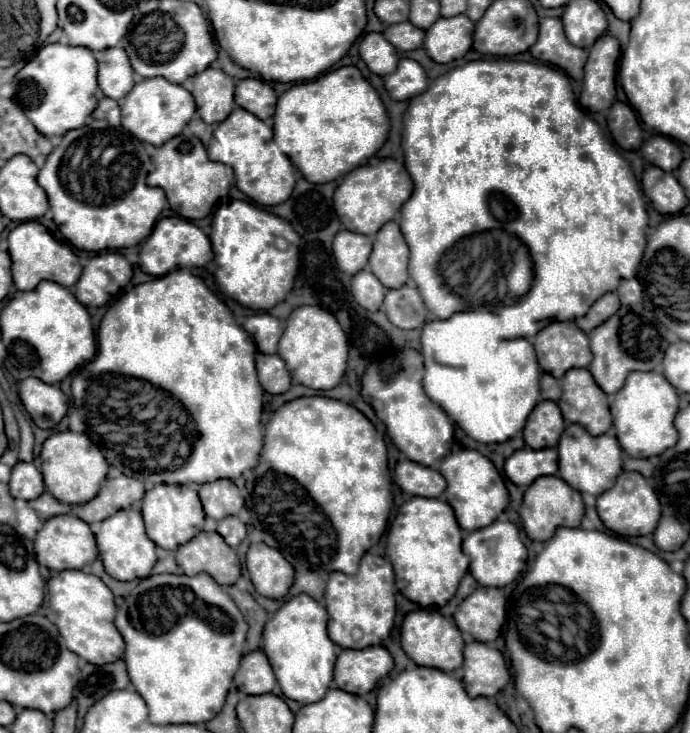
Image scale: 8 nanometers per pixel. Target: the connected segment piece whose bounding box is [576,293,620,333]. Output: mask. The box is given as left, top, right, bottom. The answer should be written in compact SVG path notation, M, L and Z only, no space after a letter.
M606 293L606 295L602 295L602 297L590 307L590 311L588 311L584 317L576 319L576 325L578 325L584 333L588 333L588 331L592 331L596 325L600 325L600 323L604 323L608 317L612 317L612 313L616 313L616 309L620 309L620 299L618 299L618 295L616 295L616 293Z

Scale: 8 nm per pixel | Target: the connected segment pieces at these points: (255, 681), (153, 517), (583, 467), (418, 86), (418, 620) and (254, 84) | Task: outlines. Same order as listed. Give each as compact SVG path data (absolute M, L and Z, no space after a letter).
M262 651L246 653L240 661L240 667L234 675L234 685L246 695L264 695L270 693L276 679L268 659Z
M162 483L146 491L142 499L142 515L144 515L148 537L162 549L176 549L178 545L196 537L196 533L200 533L204 527L204 509L200 497L188 485Z
M568 425L564 429L558 443L558 455L560 455L558 477L582 493L600 495L606 489L610 489L616 477L622 473L622 449L616 437L606 435L606 433L594 437L582 425Z
M404 57L400 59L398 69L384 77L384 85L392 99L404 101L420 95L426 89L426 73L418 61Z
M418 609L418 611L410 611L404 617L402 623L402 649L406 651L406 655L422 665L422 667L434 667L434 669L442 669L442 671L454 671L462 665L462 649L464 649L464 639L460 629L448 621L444 615L440 615L434 609Z
M248 77L236 85L236 103L260 119L270 119L276 107L276 93L262 79Z

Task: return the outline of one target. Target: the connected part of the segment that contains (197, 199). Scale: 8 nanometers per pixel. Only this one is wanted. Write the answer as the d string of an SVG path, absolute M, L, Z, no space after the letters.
M178 135L166 141L162 147L158 147L154 163L156 167L148 175L148 185L162 187L172 211L184 219L204 219L212 211L212 207L228 195L234 181L232 169L224 163L210 161L202 141L192 135Z

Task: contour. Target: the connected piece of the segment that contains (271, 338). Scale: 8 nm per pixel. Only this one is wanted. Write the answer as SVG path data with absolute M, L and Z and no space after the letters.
M256 313L244 321L244 329L254 337L260 353L276 353L282 337L282 323L270 313Z

